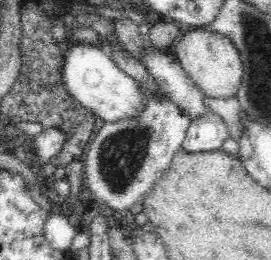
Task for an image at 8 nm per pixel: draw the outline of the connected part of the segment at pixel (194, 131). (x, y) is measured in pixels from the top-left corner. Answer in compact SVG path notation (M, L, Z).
M213 112L190 123L181 149L186 154L204 154L221 151L228 132L224 122Z

